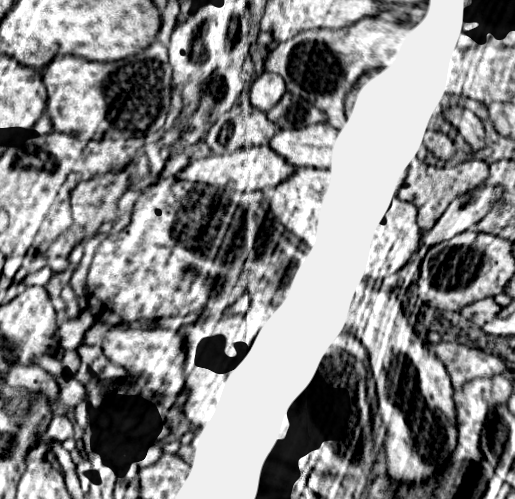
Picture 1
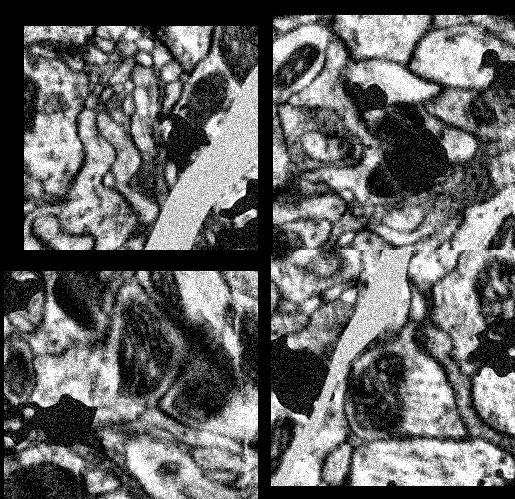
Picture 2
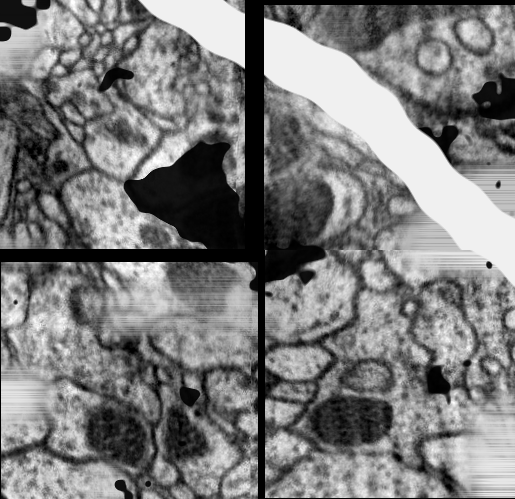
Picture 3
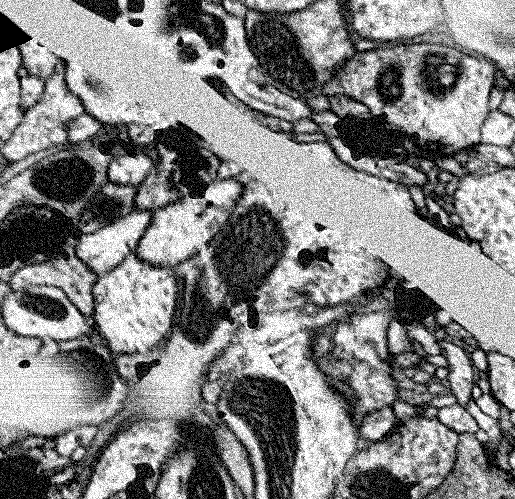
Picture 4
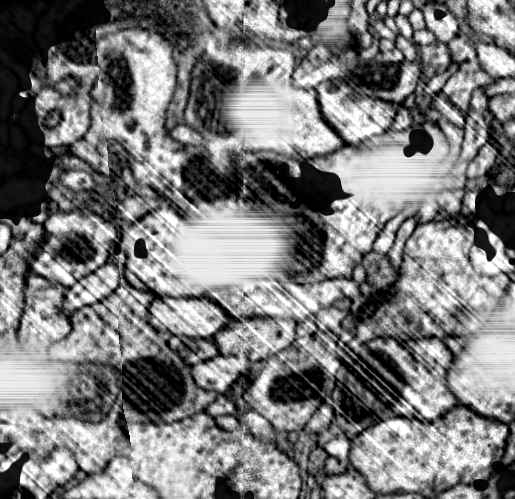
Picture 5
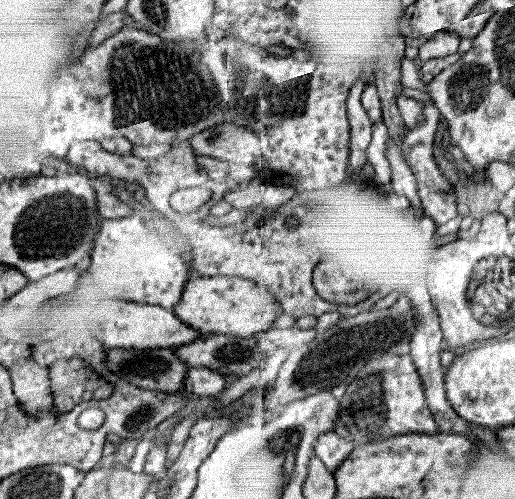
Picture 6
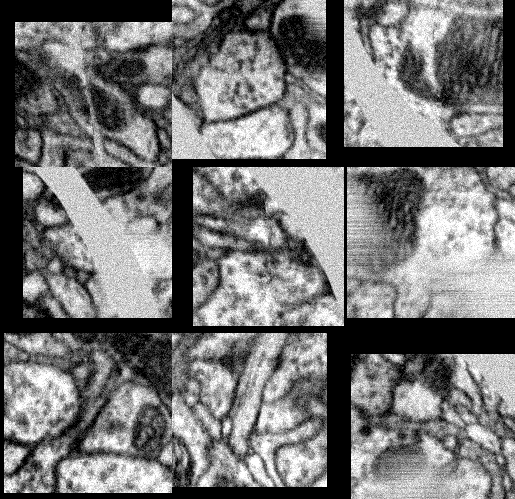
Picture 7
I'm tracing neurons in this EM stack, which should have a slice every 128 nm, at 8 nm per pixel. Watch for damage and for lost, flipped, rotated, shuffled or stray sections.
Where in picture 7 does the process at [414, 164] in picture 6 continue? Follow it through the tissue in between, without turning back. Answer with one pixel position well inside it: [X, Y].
[217, 383]

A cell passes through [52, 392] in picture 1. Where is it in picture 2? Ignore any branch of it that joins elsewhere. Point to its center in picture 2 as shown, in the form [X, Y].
[173, 92]

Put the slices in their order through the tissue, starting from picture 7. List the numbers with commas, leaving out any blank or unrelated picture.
7, 6, 2, 4, 1, 5, 3

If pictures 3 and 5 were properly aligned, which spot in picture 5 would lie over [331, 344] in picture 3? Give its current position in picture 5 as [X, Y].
[162, 295]

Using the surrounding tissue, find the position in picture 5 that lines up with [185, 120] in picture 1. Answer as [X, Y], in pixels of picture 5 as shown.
[316, 357]

